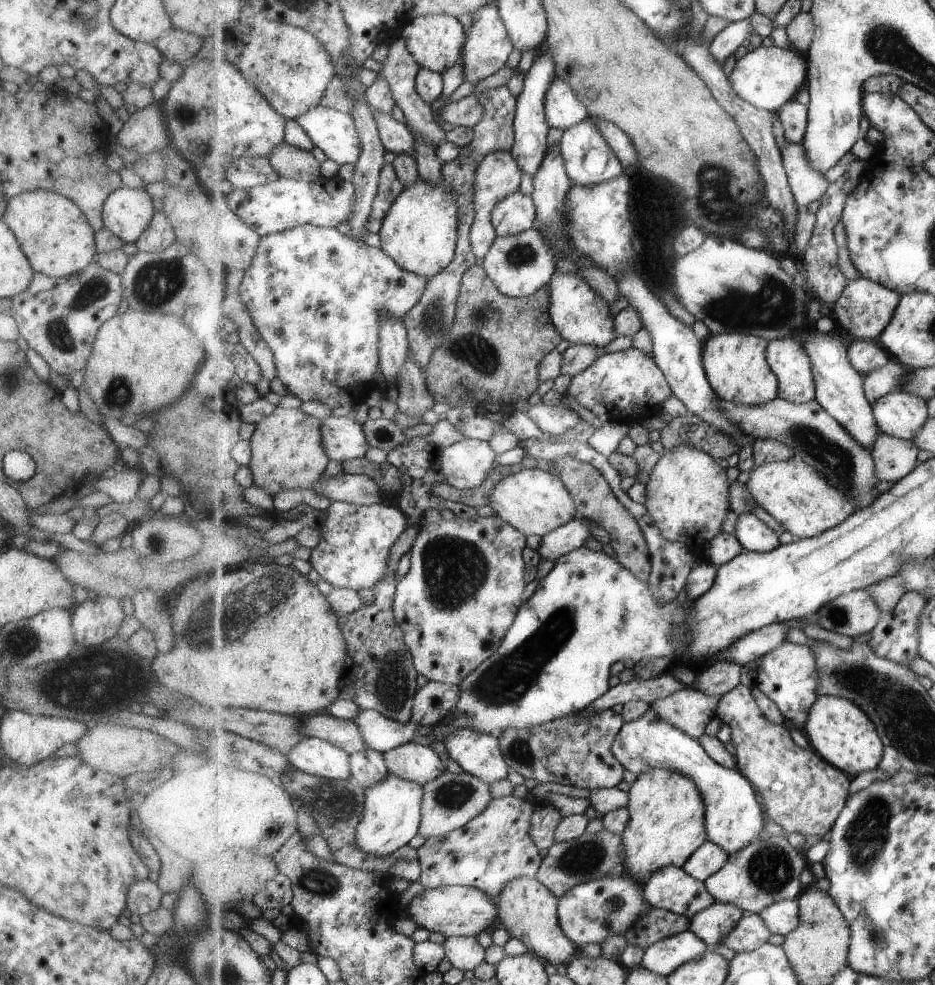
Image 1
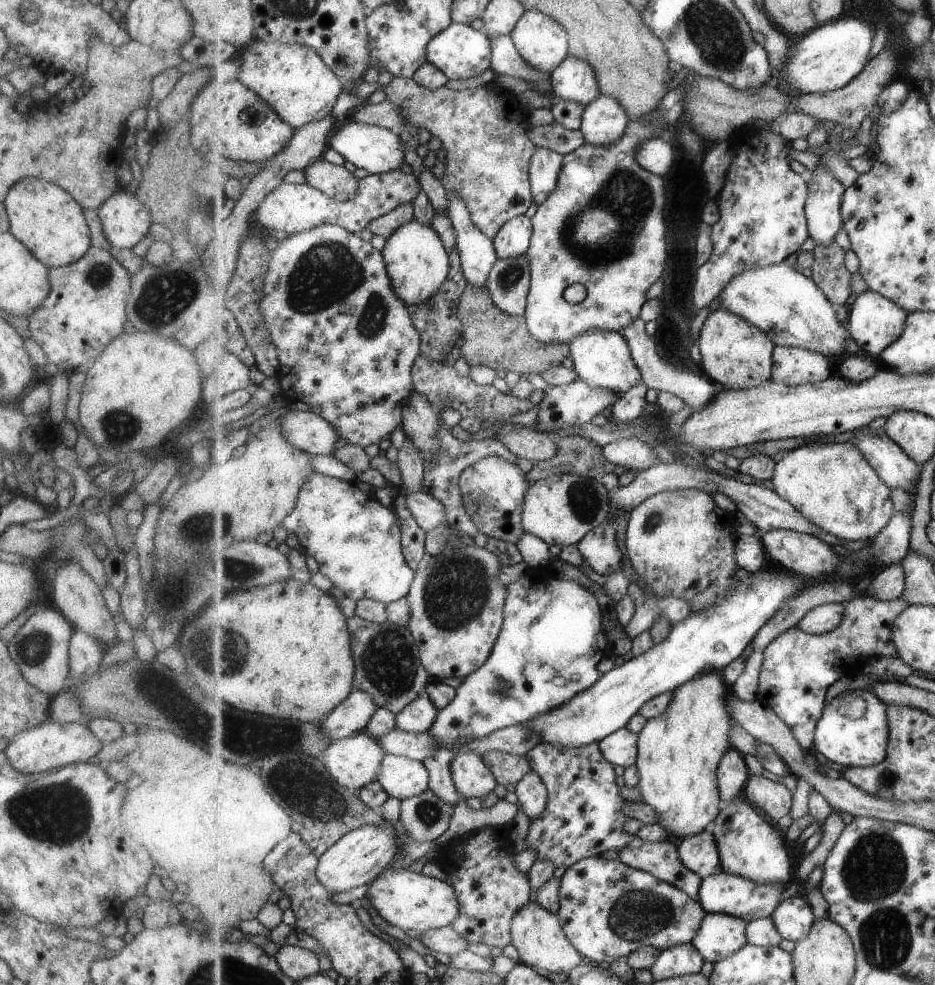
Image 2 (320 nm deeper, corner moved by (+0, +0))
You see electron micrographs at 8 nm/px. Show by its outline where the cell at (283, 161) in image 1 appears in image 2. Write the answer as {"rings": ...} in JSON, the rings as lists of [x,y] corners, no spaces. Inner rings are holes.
{"rings":[[[321,158],[305,170],[308,184],[322,190],[339,202],[353,200],[360,190],[360,179],[343,165],[335,165]]]}

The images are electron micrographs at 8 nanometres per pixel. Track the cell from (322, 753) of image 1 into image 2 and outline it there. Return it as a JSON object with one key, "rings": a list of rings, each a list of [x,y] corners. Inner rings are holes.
{"rings":[[[363,730],[351,736],[333,740],[331,746],[325,750],[321,760],[341,786],[361,790],[371,781],[378,780],[381,763],[384,761],[385,755],[387,754],[377,742],[377,738]]]}

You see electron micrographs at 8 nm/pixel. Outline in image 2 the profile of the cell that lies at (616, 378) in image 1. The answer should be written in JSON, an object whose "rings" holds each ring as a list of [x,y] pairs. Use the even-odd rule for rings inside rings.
{"rings":[[[577,379],[564,385],[548,385],[543,391],[544,397],[538,404],[538,422],[551,431],[558,431],[567,425],[581,426],[600,420],[600,412],[612,408],[621,396],[607,389],[596,389],[589,383]]]}

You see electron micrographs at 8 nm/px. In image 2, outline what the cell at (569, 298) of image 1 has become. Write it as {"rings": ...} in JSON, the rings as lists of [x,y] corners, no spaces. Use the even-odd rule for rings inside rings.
{"rings":[[[611,331],[581,335],[574,338],[569,346],[573,368],[577,371],[579,379],[589,383],[589,386],[624,395],[644,382],[641,369],[632,355],[632,348],[623,334]]]}

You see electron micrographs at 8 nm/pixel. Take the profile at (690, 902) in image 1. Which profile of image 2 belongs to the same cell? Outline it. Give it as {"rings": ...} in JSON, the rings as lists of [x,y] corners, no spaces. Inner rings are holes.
{"rings":[[[539,742],[525,756],[550,792],[548,807],[540,817],[530,820],[526,836],[527,849],[537,853],[539,861],[551,861],[556,867],[565,866],[568,869],[586,858],[615,849],[620,851],[619,860],[627,866],[650,872],[699,900],[703,879],[682,861],[677,842],[645,842],[645,839],[625,830],[629,820],[623,810],[626,801],[619,794],[621,790],[617,784],[615,766],[603,754],[600,742],[580,749],[566,749]]]}

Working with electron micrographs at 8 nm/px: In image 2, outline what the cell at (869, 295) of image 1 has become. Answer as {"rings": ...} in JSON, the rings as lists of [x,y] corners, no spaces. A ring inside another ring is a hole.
{"rings":[[[870,288],[856,298],[850,308],[850,317],[847,323],[852,334],[851,337],[856,344],[867,354],[879,358],[880,354],[904,333],[908,316],[908,310]]]}

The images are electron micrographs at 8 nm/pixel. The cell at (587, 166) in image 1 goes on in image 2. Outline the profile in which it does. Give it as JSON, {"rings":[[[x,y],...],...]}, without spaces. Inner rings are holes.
{"rings":[[[601,95],[586,108],[582,128],[586,142],[608,145],[626,133],[630,123],[628,110],[613,95]]]}

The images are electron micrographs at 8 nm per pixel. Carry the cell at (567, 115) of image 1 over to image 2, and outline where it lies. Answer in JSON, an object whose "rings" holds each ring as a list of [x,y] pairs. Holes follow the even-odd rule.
{"rings":[[[569,55],[550,76],[552,92],[563,100],[589,106],[602,95],[598,74],[590,62]]]}

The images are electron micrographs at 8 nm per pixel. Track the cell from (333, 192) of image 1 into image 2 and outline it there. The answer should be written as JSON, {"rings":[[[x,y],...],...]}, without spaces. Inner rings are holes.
{"rings":[[[395,169],[388,173],[368,173],[360,180],[360,190],[353,200],[339,202],[314,186],[297,183],[281,183],[270,192],[258,206],[253,223],[266,233],[270,230],[284,230],[290,235],[310,231],[321,225],[339,225],[349,232],[359,233],[369,228],[373,221],[389,214],[406,202],[412,203],[422,191],[420,180],[412,173]]]}

